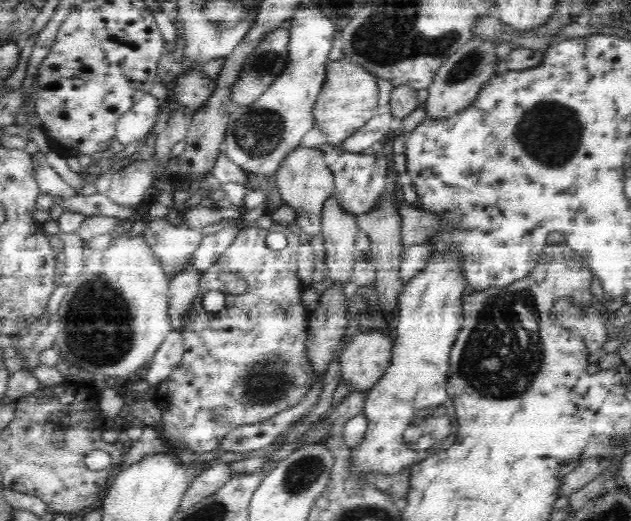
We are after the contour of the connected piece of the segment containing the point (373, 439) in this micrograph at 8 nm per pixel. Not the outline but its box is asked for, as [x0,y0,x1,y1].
[346,255,465,481]

